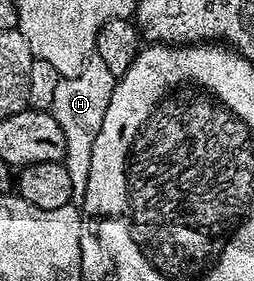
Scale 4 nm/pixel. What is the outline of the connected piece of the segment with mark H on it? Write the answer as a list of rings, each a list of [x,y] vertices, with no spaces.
[[[95,53],[85,62],[83,73],[70,79],[62,79],[59,89],[55,89],[55,101],[51,114],[63,129],[65,138],[65,158],[67,173],[71,173],[73,203],[80,205],[87,193],[87,173],[91,173],[91,147],[103,125],[103,113],[107,113],[107,101],[111,101],[115,76],[107,69],[105,62]]]

